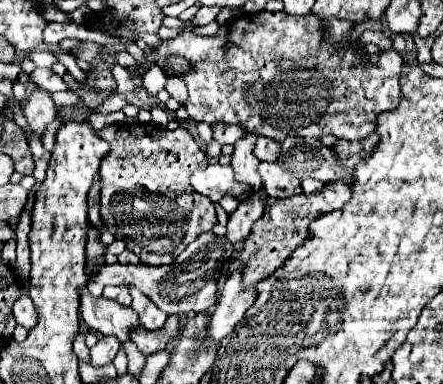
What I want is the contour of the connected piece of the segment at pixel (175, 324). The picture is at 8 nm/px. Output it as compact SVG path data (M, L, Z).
M169 316L165 326L161 330L145 330L145 328L137 328L131 334L131 340L135 342L135 346L139 348L139 352L143 352L145 356L165 350L167 344L179 334L179 316Z

